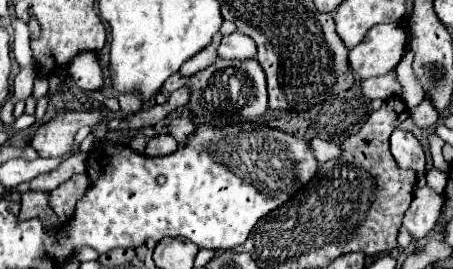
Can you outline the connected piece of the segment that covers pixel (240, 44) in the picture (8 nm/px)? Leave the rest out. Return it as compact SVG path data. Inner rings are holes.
M240 32L232 36L224 36L218 48L218 56L224 60L250 60L256 58L256 44L252 42L252 38Z

